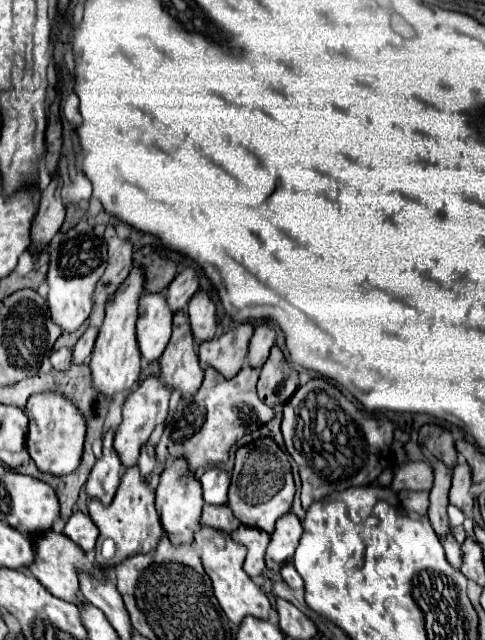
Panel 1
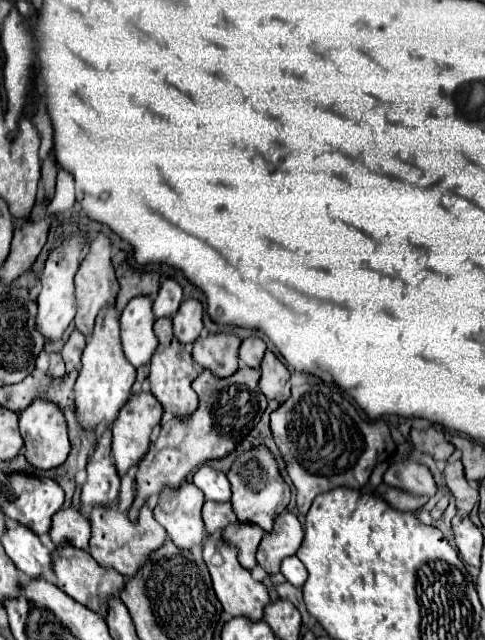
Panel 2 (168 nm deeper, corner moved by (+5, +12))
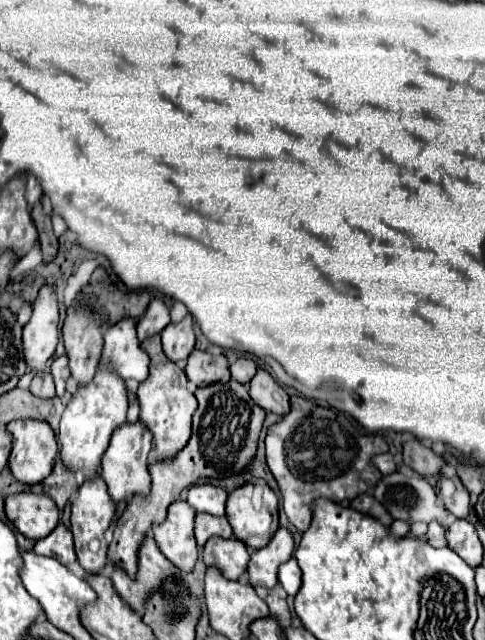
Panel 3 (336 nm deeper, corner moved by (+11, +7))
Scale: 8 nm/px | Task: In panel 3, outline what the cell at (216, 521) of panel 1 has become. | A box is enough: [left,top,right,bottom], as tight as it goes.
[195,513,233,545]

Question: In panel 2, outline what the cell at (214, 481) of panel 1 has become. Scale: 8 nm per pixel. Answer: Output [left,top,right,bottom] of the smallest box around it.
[193,466,231,502]

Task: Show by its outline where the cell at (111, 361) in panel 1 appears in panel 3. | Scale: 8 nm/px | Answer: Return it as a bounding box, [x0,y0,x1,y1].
[59,367,127,477]

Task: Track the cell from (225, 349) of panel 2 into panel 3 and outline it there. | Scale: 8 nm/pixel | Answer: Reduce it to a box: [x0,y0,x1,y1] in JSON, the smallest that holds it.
[185,349,229,387]

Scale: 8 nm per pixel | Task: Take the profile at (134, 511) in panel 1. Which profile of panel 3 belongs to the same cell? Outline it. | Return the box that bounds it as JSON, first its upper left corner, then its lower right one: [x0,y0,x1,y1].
[107,535,177,611]

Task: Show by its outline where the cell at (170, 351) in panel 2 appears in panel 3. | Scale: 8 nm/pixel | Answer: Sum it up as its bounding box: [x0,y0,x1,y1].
[137,337,197,459]

